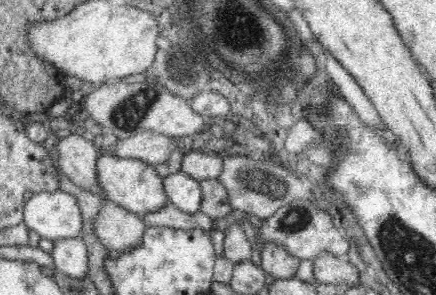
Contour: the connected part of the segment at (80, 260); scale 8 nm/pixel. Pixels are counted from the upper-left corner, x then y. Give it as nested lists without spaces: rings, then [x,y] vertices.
[[[81,236],[54,241],[50,253],[54,268],[71,278],[82,279],[88,272],[87,247]]]

